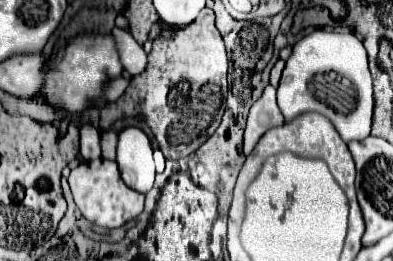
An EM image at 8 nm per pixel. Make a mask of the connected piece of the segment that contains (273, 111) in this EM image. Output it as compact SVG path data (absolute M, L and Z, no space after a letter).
M266 86L264 94L252 104L248 114L248 122L244 130L244 154L248 156L252 152L252 148L256 146L256 142L264 132L280 124L284 124L284 116L276 104L276 88Z

